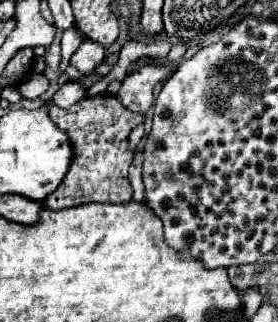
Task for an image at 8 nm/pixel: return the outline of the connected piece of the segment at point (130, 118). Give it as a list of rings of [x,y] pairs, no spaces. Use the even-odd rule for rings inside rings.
[[[99,94],[93,98],[81,98],[77,104],[69,106],[69,108],[57,108],[51,102],[45,102],[45,104],[49,106],[51,120],[63,132],[69,134],[69,138],[73,142],[75,158],[73,158],[71,170],[67,172],[65,182],[53,194],[49,194],[47,200],[43,200],[43,206],[49,206],[51,210],[63,210],[63,208],[71,208],[77,204],[89,204],[89,202],[109,202],[109,204],[129,202],[133,196],[133,188],[127,180],[127,172],[129,172],[129,166],[131,166],[133,154],[135,154],[135,150],[129,148],[129,134],[137,124],[141,124],[145,120],[145,116],[127,110],[113,94]]]

